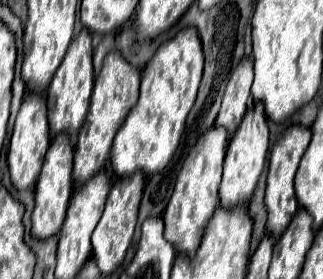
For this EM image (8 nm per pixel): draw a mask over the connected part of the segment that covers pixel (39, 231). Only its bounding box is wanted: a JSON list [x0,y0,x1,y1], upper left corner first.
[31,135,73,239]

